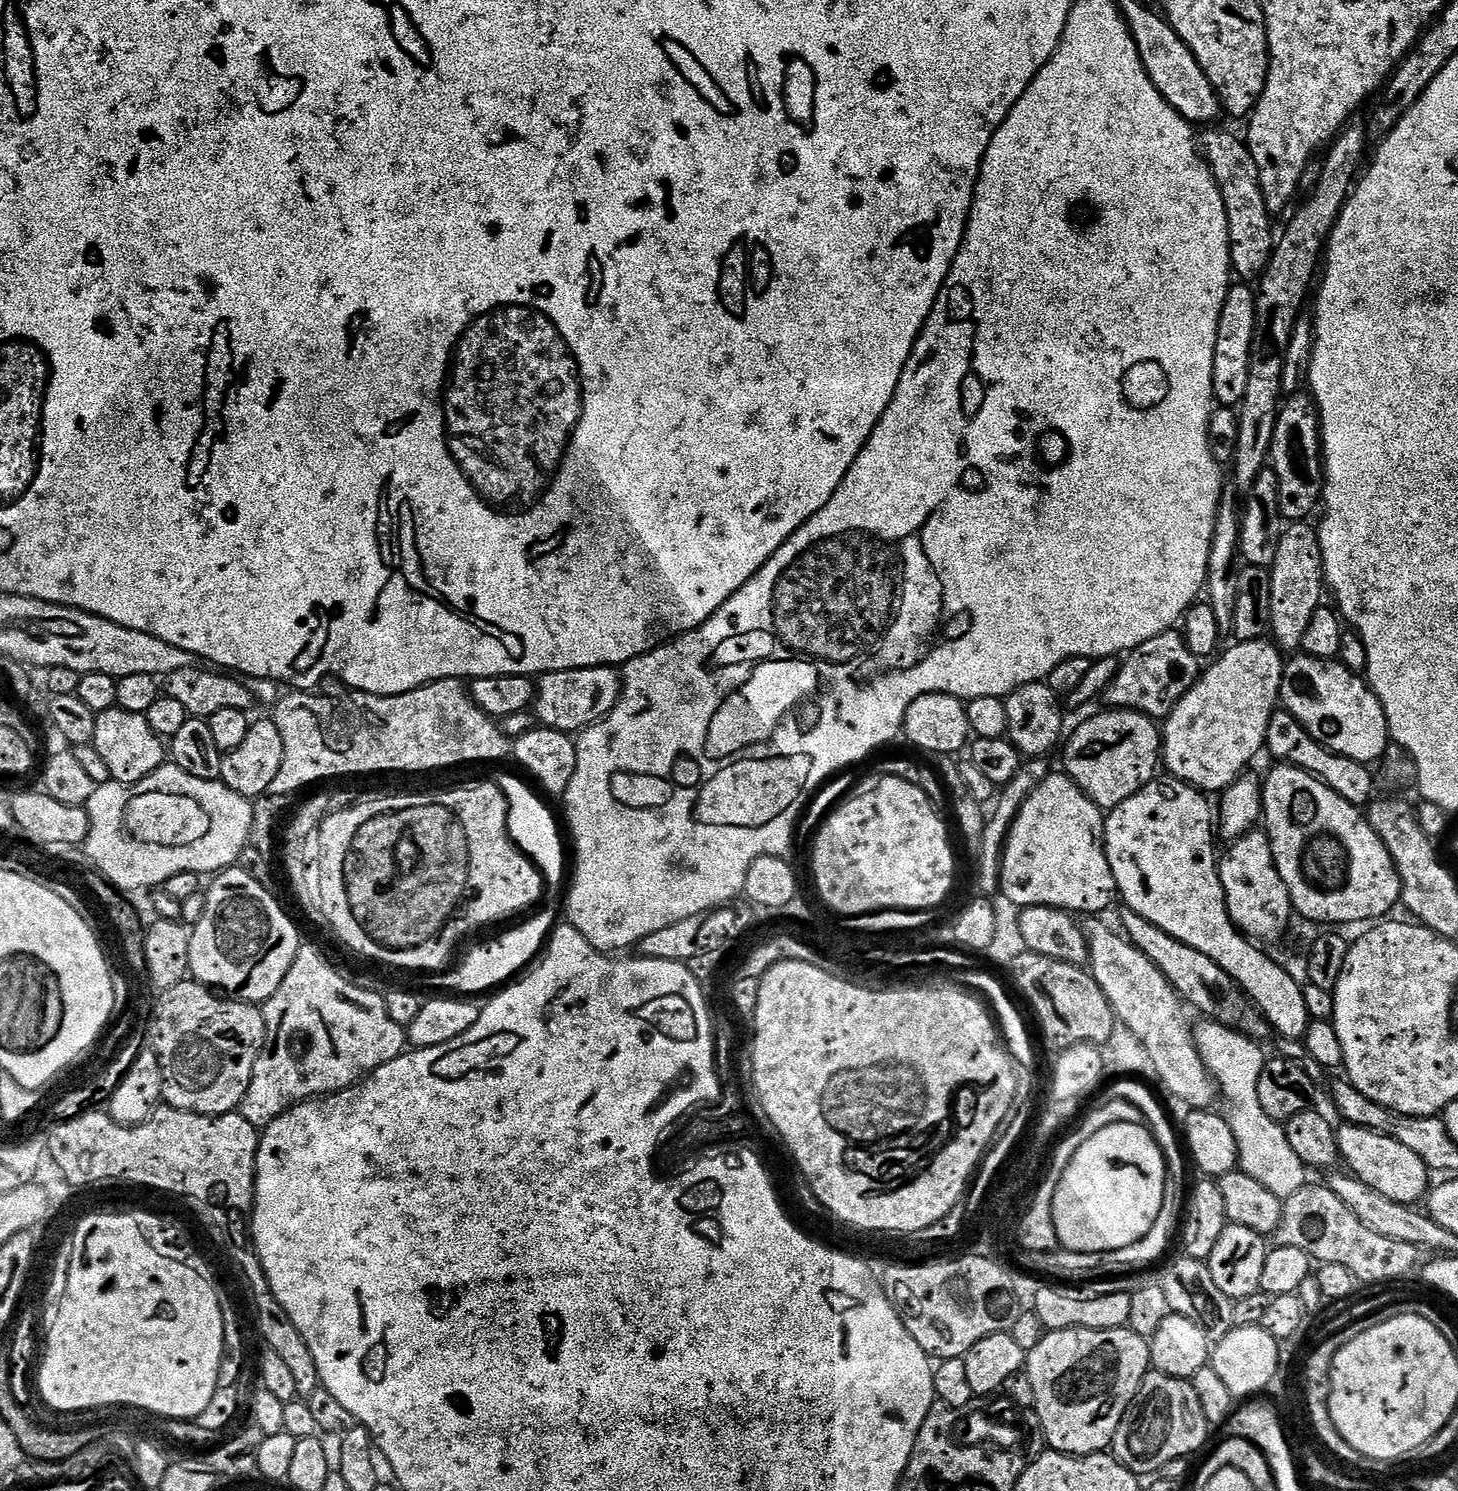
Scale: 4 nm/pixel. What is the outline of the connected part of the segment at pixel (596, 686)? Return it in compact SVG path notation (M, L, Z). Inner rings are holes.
M594 666L543 673L535 681L534 715L545 728L579 734L614 710L620 697L622 676L615 667Z

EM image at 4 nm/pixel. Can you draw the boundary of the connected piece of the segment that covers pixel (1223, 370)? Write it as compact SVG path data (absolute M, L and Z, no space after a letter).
M1233 283L1228 289L1226 302L1222 306L1222 318L1218 318L1218 338L1214 346L1212 394L1217 405L1236 408L1246 394L1246 385L1250 379L1250 346L1254 342L1255 325L1255 291L1247 283Z

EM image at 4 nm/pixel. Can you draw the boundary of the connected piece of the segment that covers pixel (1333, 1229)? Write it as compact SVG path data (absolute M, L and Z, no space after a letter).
M1306 1182L1292 1196L1284 1200L1282 1222L1274 1233L1275 1246L1294 1246L1306 1250L1317 1265L1337 1264L1346 1266L1364 1284L1384 1284L1387 1280L1400 1280L1411 1268L1422 1264L1421 1249L1406 1242L1394 1242L1382 1238L1370 1230L1338 1199L1338 1194L1328 1188L1327 1183Z

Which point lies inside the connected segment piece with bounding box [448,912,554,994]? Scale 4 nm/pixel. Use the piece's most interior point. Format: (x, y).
(491, 965)

